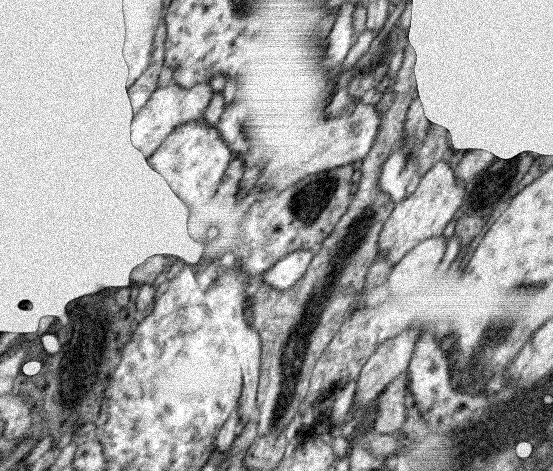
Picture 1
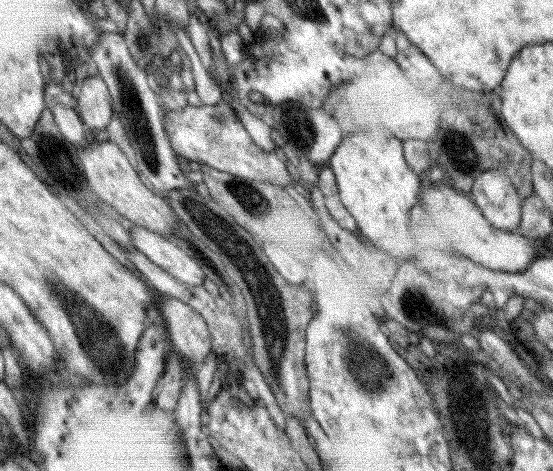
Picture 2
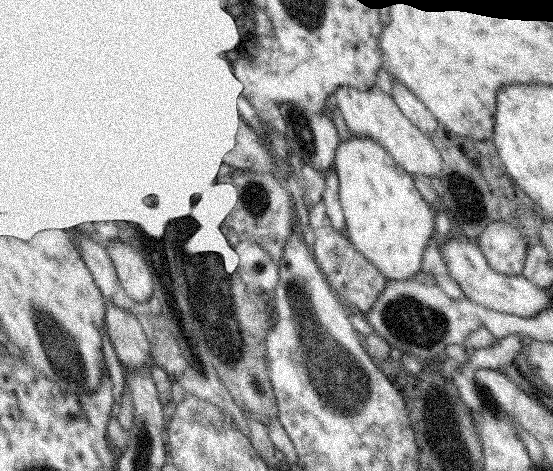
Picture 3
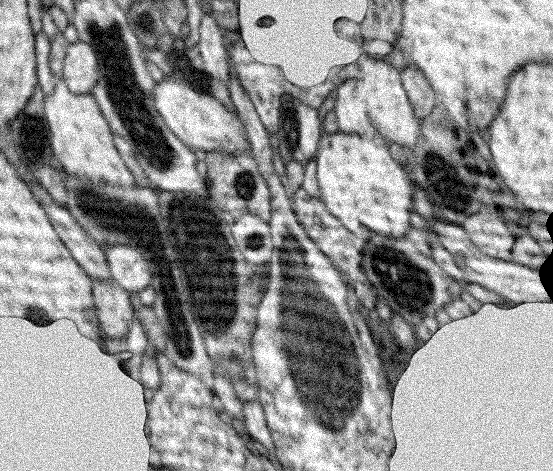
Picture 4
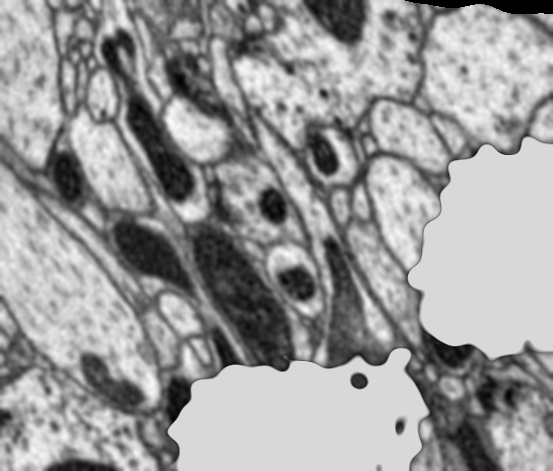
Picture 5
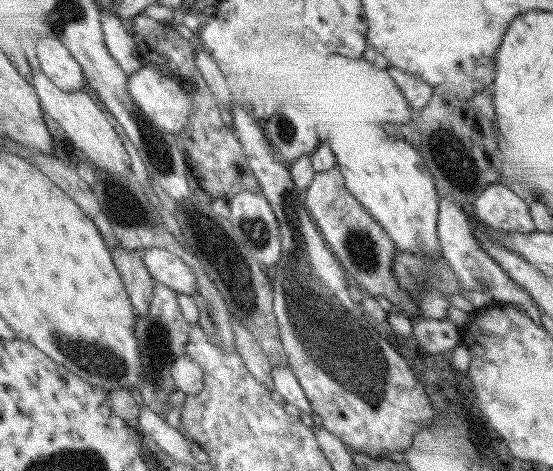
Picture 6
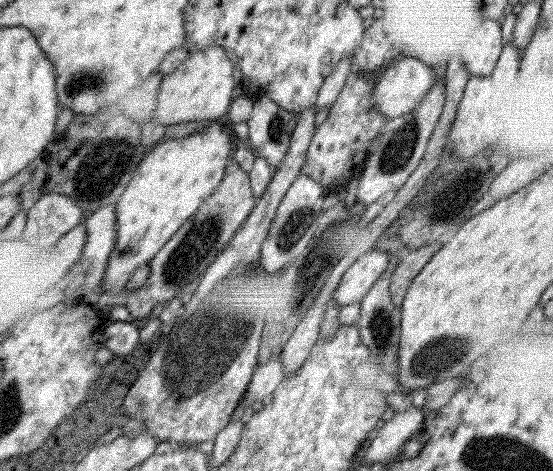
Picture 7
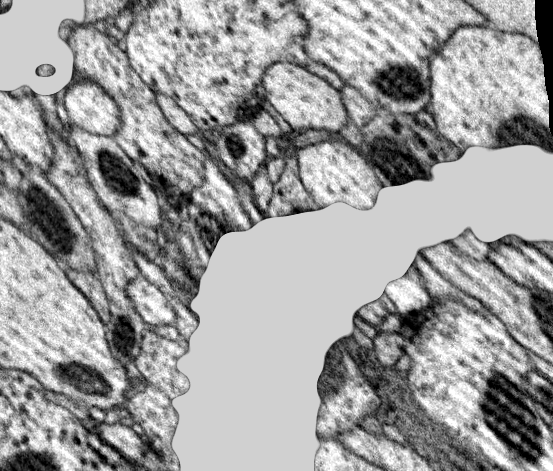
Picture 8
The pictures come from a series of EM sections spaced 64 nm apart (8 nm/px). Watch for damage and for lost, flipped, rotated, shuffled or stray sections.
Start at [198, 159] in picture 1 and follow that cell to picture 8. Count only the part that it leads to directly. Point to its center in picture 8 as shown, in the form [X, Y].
[343, 183]

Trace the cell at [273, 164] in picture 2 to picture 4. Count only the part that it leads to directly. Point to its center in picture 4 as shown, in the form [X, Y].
[203, 123]

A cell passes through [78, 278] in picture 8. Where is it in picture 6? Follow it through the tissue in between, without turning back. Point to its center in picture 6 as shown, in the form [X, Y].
[140, 285]

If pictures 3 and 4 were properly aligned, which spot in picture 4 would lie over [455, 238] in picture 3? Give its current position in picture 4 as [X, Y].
[439, 216]

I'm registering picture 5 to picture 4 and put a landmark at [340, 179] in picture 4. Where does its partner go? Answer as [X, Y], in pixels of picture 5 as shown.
[395, 202]

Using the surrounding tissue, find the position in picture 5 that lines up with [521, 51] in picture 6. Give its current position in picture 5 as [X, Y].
[546, 122]

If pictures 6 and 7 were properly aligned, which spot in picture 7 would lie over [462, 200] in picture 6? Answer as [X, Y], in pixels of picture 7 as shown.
[90, 208]

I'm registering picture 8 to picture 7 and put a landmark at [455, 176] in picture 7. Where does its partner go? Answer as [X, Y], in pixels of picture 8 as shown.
[62, 200]

